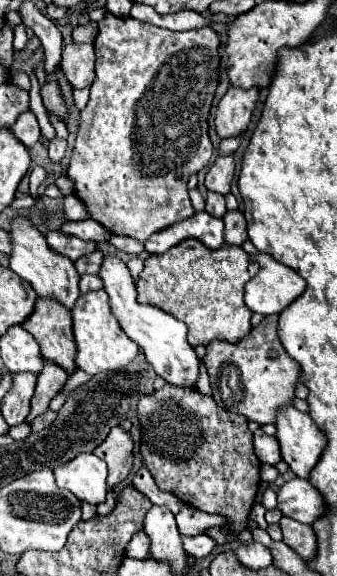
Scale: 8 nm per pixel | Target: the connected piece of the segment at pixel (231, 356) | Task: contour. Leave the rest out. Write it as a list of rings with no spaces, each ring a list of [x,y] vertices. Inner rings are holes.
[[[277,315],[263,317],[263,321],[235,345],[227,341],[211,341],[211,345],[207,345],[203,363],[207,367],[213,399],[217,401],[217,405],[227,411],[245,415],[249,421],[255,421],[259,425],[275,423],[277,411],[293,403],[295,385],[301,377],[299,363],[291,359],[279,343]]]

